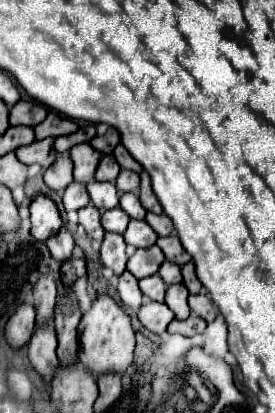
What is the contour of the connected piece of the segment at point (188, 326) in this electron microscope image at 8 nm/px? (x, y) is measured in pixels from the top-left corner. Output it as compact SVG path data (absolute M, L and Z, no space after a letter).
M191 314L187 320L173 320L167 328L167 332L177 332L177 334L183 334L183 336L195 336L195 334L201 334L205 330L207 322L197 316L197 314Z

